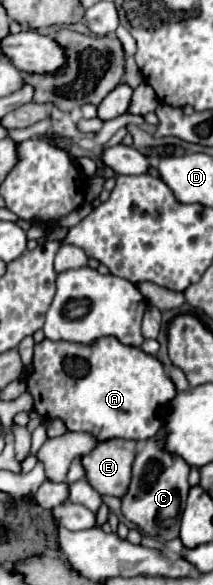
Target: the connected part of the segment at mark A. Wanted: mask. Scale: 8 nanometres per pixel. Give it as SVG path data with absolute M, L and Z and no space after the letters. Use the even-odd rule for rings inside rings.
M100 338L92 346L74 342L42 340L34 346L34 368L28 376L28 392L34 398L34 410L44 418L60 418L72 432L90 432L98 440L132 438L148 440L164 428L164 416L158 412L168 406L178 390L164 372L162 362L156 356L142 352L136 346L126 346L118 338Z

